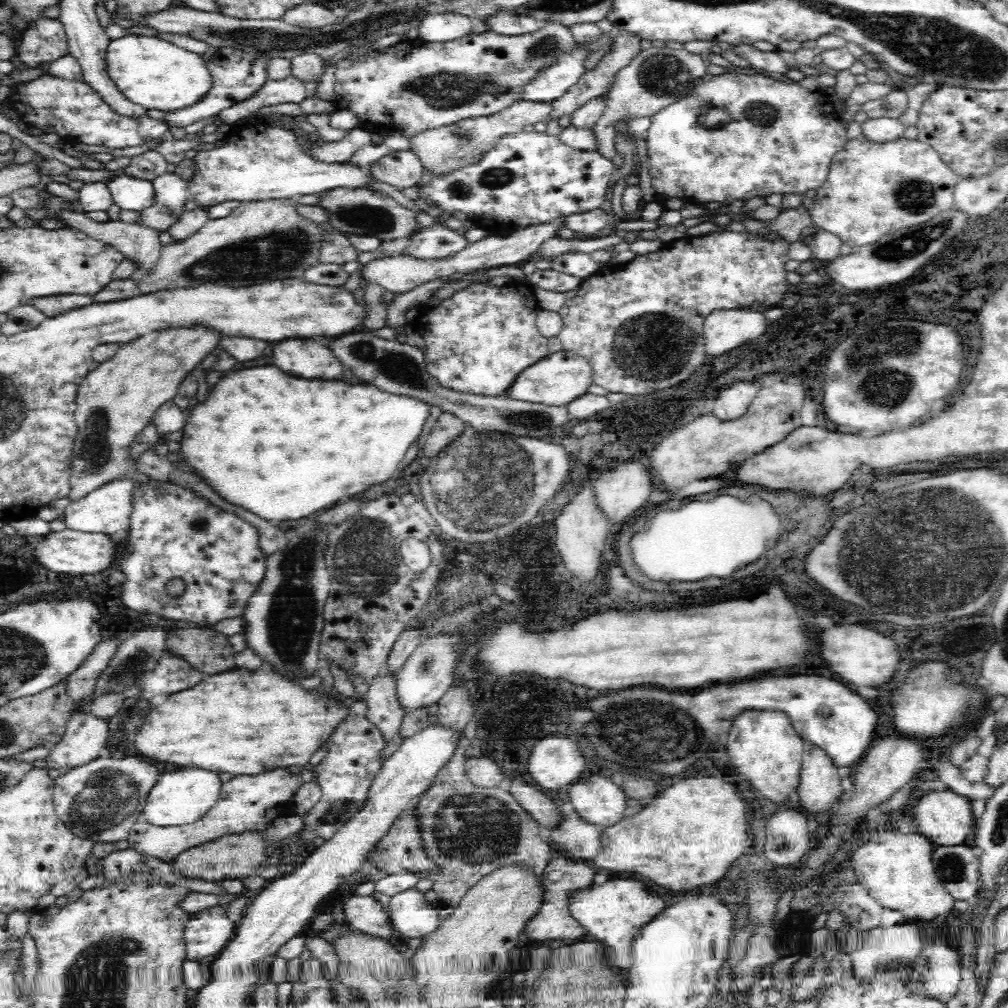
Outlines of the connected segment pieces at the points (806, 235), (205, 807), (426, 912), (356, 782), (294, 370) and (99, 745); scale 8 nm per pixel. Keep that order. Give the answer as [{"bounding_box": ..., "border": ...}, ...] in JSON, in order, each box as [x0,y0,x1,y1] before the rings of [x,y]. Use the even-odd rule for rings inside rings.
[{"bounding_box":[797,222,843,266],"border":[[[814,222],[802,231],[797,242],[806,245],[806,248],[811,250],[812,260],[819,266],[838,258],[840,246],[843,243],[835,234],[830,234]]]},{"bounding_box":[142,767,222,826],"border":[[[196,767],[163,768],[146,798],[142,819],[154,826],[180,826],[200,820],[219,801],[222,780],[216,771]]]},{"bounding_box":[387,887,440,939],"border":[[[416,887],[389,897],[387,911],[395,930],[409,939],[433,933],[440,923],[437,907],[432,906]]]},{"bounding_box":[299,700,388,846],"border":[[[354,700],[346,720],[332,732],[328,741],[328,752],[319,764],[314,766],[315,782],[322,790],[320,802],[315,804],[303,818],[304,828],[299,832],[303,846],[307,846],[316,837],[330,840],[340,828],[367,806],[368,792],[372,782],[378,776],[382,762],[382,752],[388,741],[380,727],[368,719],[366,700]]]},{"bounding_box":[272,340,342,378],"border":[[[284,340],[272,348],[272,364],[298,378],[342,378],[342,364],[330,348],[314,340]]]},{"bounding_box":[46,710,110,770],"border":[[[76,710],[68,719],[64,736],[46,756],[47,768],[63,770],[88,764],[100,756],[110,732],[108,719]]]}]

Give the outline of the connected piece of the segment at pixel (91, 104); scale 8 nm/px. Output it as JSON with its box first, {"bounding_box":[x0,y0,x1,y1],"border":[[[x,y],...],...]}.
{"bounding_box":[7,72,170,149],"border":[[[48,72],[42,76],[38,76],[35,80],[14,85],[12,94],[8,97],[7,102],[8,106],[11,107],[24,122],[37,128],[40,133],[50,131],[73,143],[78,142],[88,145],[105,146],[111,149],[132,148],[132,146],[146,144],[146,142],[150,142],[150,140],[159,141],[164,133],[170,129],[164,121],[155,120],[148,116],[141,117],[140,119],[120,117],[120,115],[116,114],[111,109],[111,106],[105,103],[102,97],[100,97],[87,82],[84,82],[83,79],[66,80],[52,76]]]}

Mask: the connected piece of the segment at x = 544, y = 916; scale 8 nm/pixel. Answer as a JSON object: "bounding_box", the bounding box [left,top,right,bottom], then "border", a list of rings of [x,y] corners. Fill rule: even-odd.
{"bounding_box":[524,855,594,941],"border":[[[556,855],[555,859],[550,859],[542,874],[542,883],[546,887],[544,894],[544,904],[538,908],[536,916],[526,922],[524,932],[528,934],[530,940],[534,941],[562,941],[562,940],[582,940],[587,932],[584,925],[581,925],[576,917],[570,913],[570,898],[578,890],[586,890],[594,885],[594,866],[588,861]]]}

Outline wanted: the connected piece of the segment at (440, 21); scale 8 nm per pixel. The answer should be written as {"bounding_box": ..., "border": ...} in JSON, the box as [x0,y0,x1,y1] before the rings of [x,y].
{"bounding_box":[417,14,472,42],"border":[[[434,14],[428,16],[417,30],[420,41],[451,42],[472,34],[472,22],[462,14]]]}

